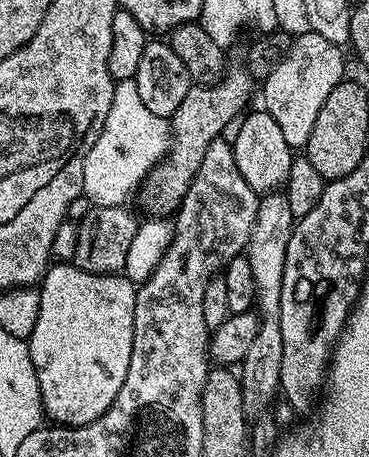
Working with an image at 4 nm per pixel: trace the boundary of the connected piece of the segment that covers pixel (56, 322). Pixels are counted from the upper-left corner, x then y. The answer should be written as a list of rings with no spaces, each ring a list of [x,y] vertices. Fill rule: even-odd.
[[[56,263],[45,272],[38,285],[40,306],[38,307],[37,322],[34,323],[33,333],[28,336],[28,351],[38,375],[40,399],[44,404],[44,415],[49,422],[58,425],[85,425],[98,419],[114,403],[118,391],[122,391],[122,383],[126,383],[126,371],[130,371],[130,351],[134,343],[134,307],[136,306],[137,286],[128,277],[120,273],[91,273],[82,271],[74,263]]]

